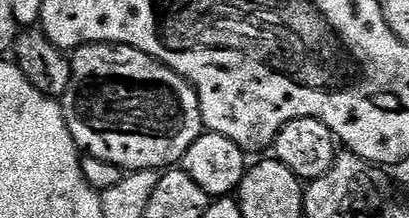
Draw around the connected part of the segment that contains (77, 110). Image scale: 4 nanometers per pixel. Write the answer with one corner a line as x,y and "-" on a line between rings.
94,42
88,46
78,46
69,59
72,78
67,93
61,98
61,105
67,127
73,136
75,145
79,147
86,157
105,160
105,164
117,164
117,168
121,168
125,172
133,170
157,170
163,172
168,168
178,167
183,161
185,152
189,152
189,144
193,144
193,140
197,140
205,132
203,113
199,107
199,97
195,89
191,87
190,82
185,81
177,72
173,72
164,62
158,62
153,56
149,56
132,46
116,46
113,42

